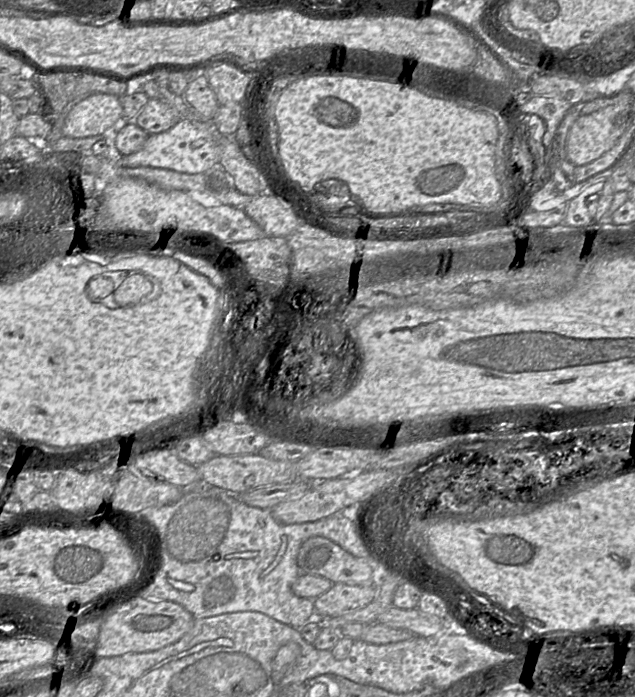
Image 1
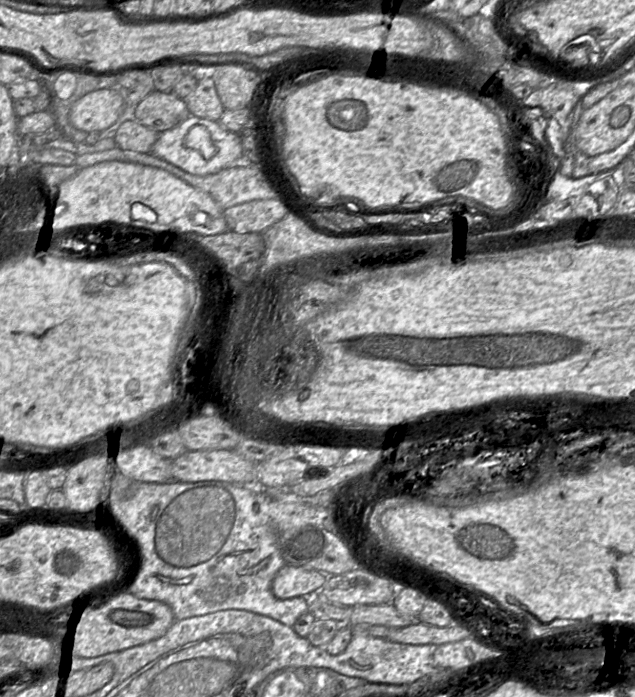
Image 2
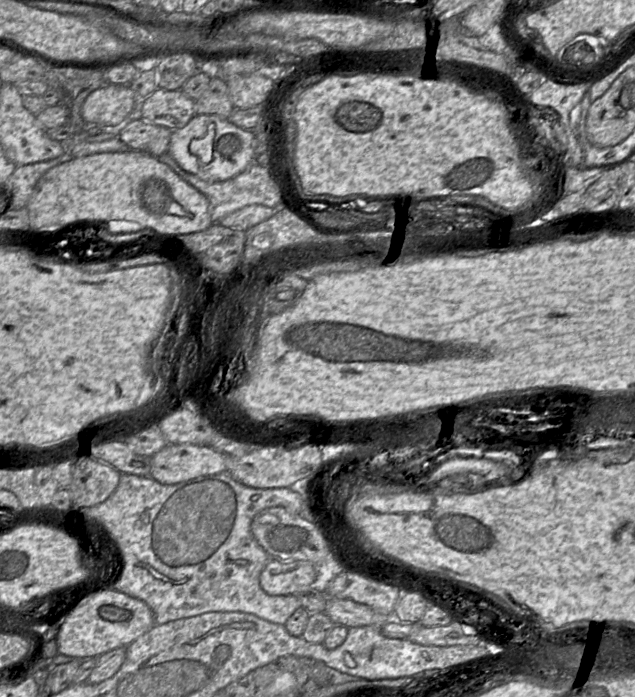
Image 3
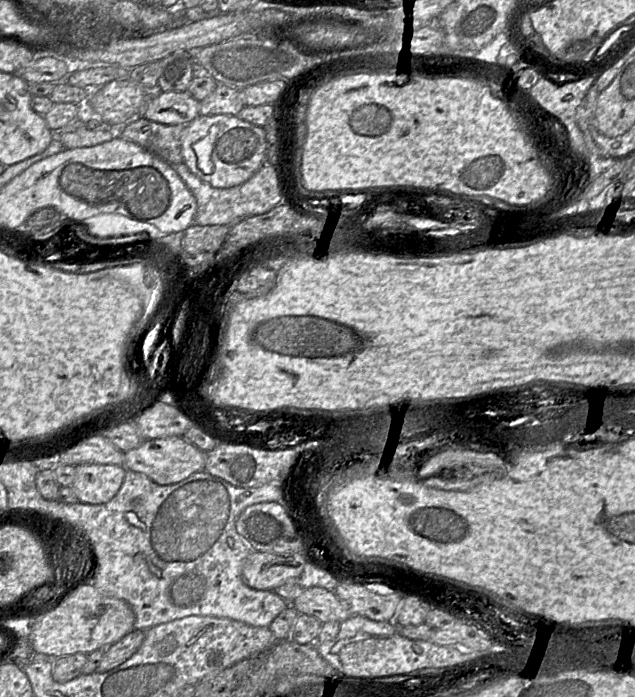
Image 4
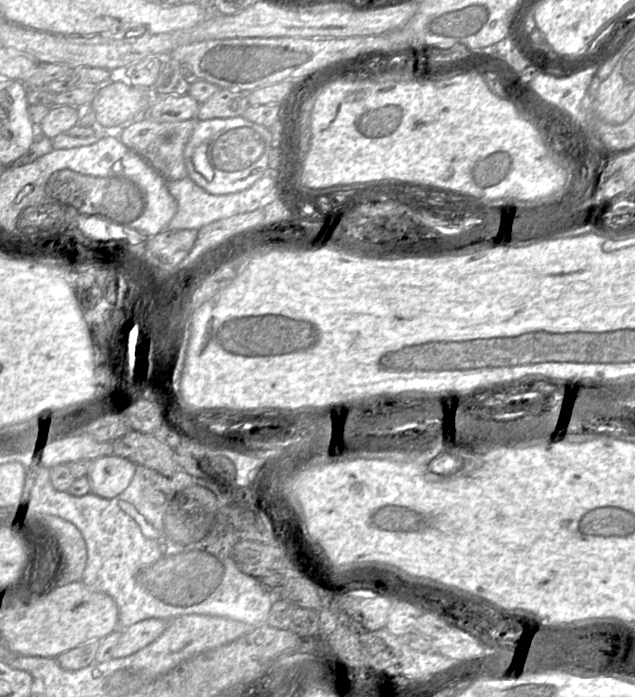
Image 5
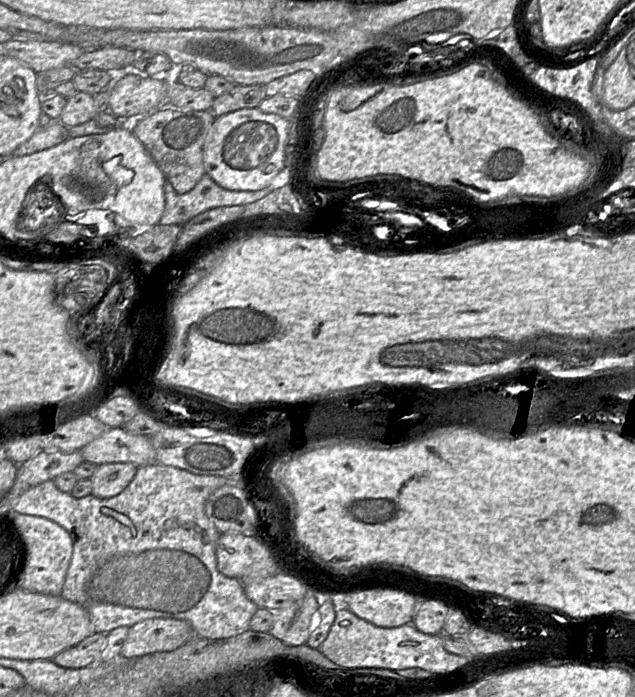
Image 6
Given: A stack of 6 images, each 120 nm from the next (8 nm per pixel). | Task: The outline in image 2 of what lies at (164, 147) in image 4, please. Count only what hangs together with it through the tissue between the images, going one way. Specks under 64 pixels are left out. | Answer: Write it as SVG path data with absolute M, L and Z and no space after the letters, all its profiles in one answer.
M126 121L118 129L115 142L118 148L139 153L150 153L159 138L159 132L138 121Z

